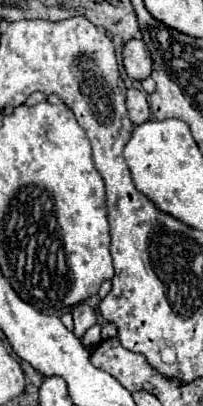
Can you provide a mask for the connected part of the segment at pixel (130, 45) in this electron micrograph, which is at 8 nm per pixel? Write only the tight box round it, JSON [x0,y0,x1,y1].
[122,38,152,80]

